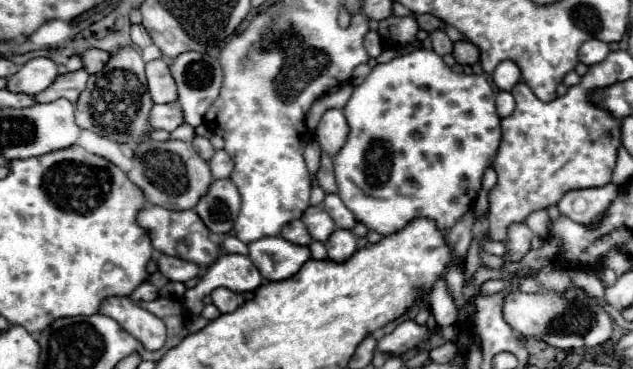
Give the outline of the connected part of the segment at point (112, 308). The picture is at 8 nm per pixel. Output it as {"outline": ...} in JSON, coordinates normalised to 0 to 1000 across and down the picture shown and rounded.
{"outline":[[[223,767],[201,805],[169,805],[160,821],[156,848],[182,864],[194,892],[216,913],[229,946],[254,946],[261,930],[261,881],[254,864],[220,832],[220,816],[242,816],[251,805],[251,783],[239,767]]]}

